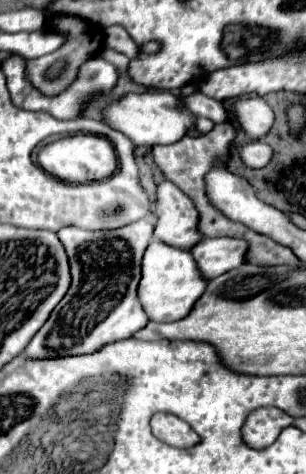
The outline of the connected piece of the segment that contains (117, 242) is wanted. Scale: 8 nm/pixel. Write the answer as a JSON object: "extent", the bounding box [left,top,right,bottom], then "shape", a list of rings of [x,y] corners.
{"extent":[24,218,154,358],"shape":[[[142,218],[118,230],[82,230],[66,226],[58,232],[70,258],[72,286],[60,304],[52,310],[46,324],[34,334],[24,358],[62,358],[94,354],[102,346],[130,338],[148,324],[142,306],[136,300],[140,280],[140,260],[152,240],[154,222]]]}

